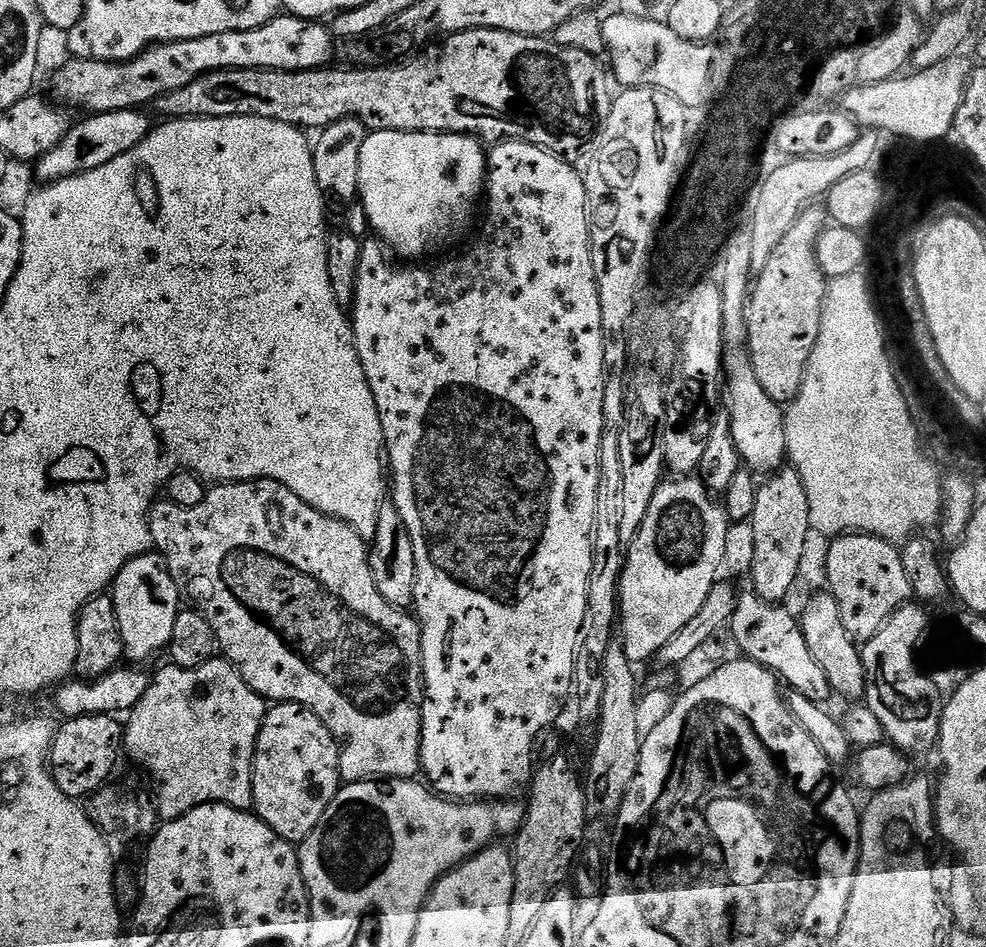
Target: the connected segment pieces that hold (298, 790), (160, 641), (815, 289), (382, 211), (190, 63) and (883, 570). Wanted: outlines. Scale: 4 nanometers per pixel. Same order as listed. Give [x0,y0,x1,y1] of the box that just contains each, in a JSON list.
[[252,702,340,842],[110,550,182,661],[746,206,828,406],[358,132,486,262],[51,14,337,114],[824,534,913,642]]

